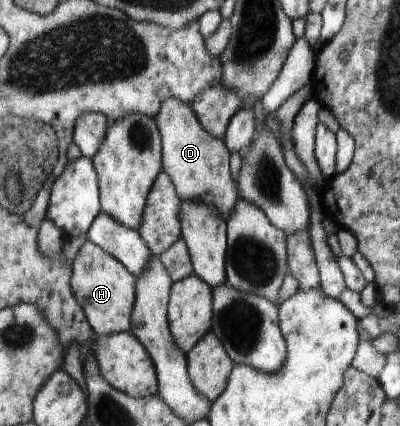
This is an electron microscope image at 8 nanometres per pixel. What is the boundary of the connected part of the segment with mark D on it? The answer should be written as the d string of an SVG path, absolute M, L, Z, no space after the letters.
M166 97L160 105L160 113L154 118L158 133L160 134L160 141L162 146L162 169L164 173L170 177L170 181L174 184L176 193L184 199L184 201L200 201L206 205L214 205L218 209L218 213L224 219L230 219L230 213L236 207L236 201L240 199L238 194L238 187L236 181L232 179L230 173L230 151L226 149L224 141L212 137L197 120L197 117L191 107L182 103L176 97Z

